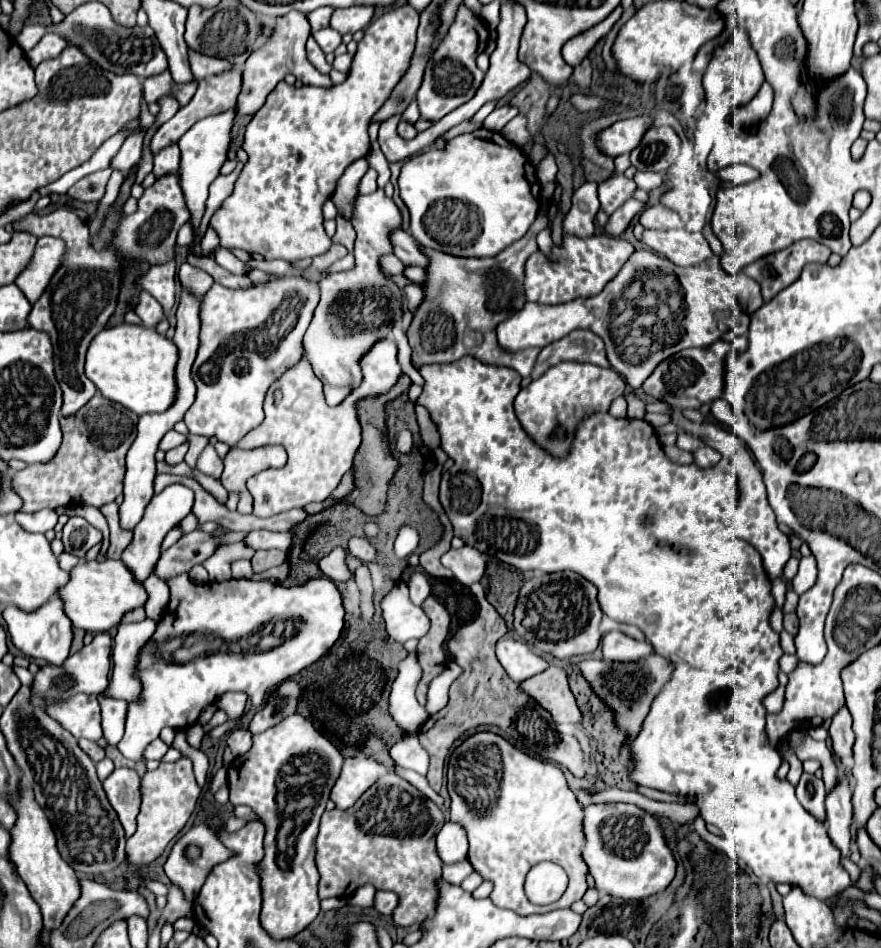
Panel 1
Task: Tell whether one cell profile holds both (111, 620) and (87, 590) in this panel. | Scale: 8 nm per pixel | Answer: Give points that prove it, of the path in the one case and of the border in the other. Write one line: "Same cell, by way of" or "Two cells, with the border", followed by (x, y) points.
Same cell, by way of (113, 617)

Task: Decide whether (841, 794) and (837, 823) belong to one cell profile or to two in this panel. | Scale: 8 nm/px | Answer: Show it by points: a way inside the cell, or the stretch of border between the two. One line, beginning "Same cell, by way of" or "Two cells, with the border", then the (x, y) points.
Same cell, by way of (845, 809)

